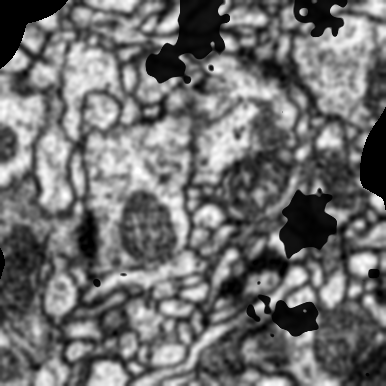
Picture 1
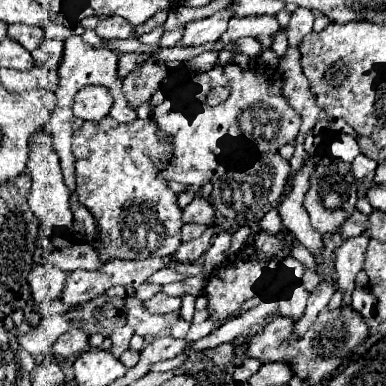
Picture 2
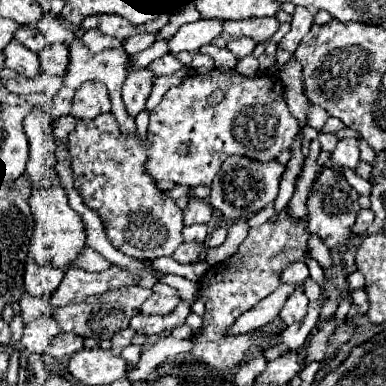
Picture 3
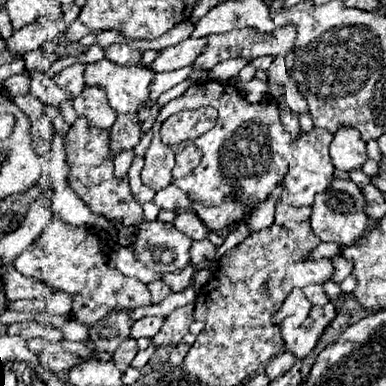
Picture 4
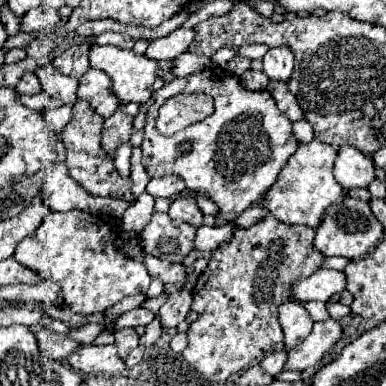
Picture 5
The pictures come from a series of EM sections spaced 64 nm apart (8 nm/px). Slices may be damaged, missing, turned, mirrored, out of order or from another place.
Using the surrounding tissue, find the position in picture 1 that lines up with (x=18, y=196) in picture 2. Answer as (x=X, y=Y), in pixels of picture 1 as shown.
(x=27, y=202)

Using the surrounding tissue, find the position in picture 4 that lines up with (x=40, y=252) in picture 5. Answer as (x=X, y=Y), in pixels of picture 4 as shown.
(x=41, y=265)

